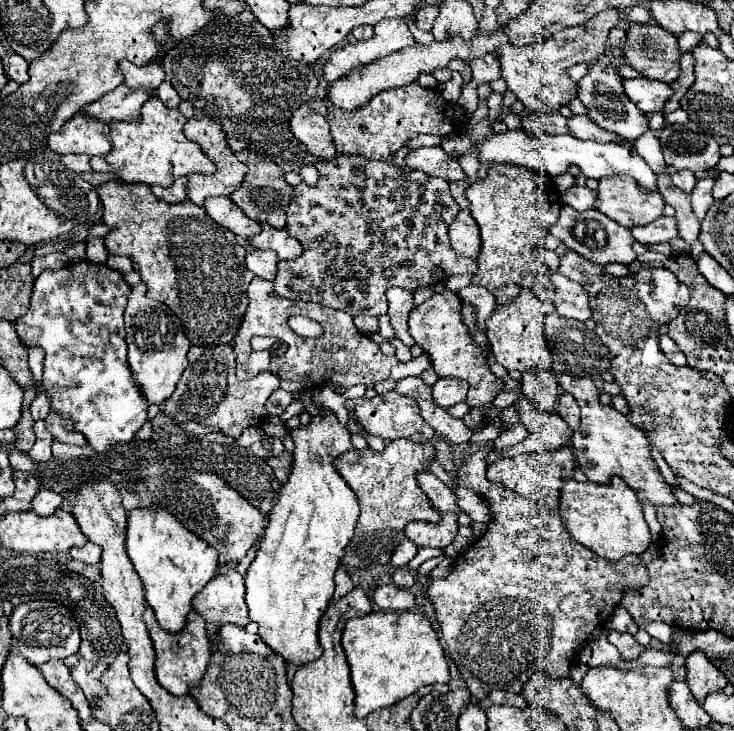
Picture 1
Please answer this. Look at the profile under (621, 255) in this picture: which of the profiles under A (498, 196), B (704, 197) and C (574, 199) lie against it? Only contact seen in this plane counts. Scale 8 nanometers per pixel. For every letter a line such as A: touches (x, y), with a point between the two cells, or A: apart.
A: touches (557, 219)
B: apart
C: touches (576, 209)

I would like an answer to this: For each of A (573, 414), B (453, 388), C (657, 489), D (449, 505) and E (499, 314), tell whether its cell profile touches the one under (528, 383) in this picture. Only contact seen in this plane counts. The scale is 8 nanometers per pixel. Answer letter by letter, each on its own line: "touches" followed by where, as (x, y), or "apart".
A: touches (556, 402)
B: apart
C: touches (558, 383)
D: apart
E: touches (537, 369)

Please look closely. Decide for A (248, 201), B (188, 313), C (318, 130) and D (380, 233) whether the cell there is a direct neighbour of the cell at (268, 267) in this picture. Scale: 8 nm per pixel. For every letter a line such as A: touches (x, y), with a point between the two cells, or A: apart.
A: apart
B: touches (247, 267)
C: apart
D: touches (276, 270)

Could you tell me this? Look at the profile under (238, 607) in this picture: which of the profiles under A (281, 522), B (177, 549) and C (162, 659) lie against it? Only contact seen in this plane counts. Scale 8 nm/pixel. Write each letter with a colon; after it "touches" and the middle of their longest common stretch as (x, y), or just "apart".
A: touches (245, 599)
B: touches (201, 589)
C: touches (205, 623)

